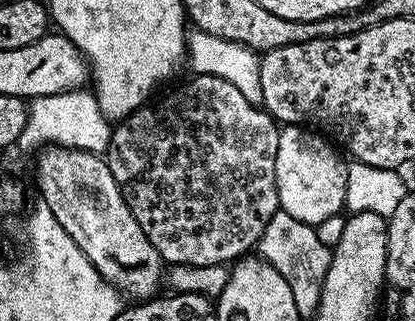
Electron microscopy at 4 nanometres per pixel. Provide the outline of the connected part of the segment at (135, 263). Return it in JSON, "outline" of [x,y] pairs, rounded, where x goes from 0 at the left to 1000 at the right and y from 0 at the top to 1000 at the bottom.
{"outline":[[[145,455],[111,458],[89,492],[94,620],[123,642],[142,704],[171,729],[181,766],[210,791],[229,841],[270,897],[304,925],[323,922],[323,938],[376,925],[378,894],[393,885],[393,813],[354,729],[345,729],[345,704],[325,692],[325,667],[316,667],[267,542],[260,495],[231,474]]]}

